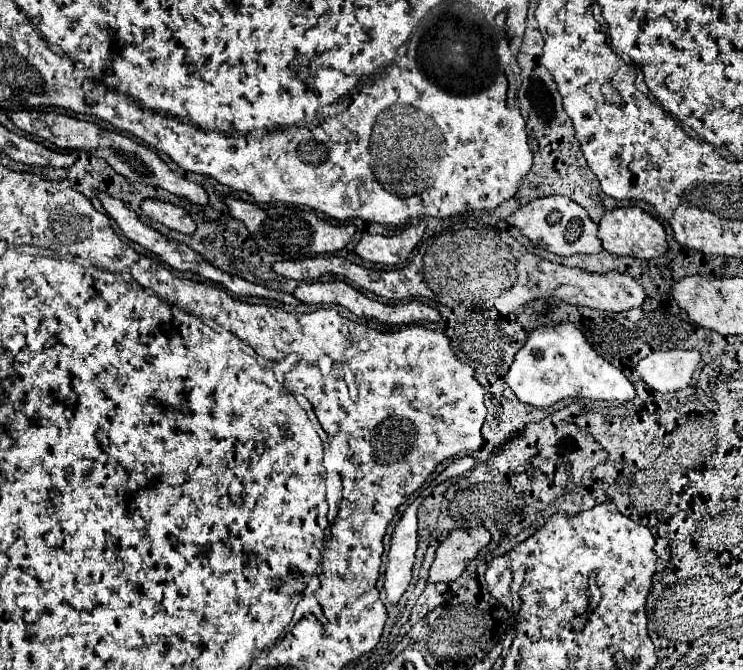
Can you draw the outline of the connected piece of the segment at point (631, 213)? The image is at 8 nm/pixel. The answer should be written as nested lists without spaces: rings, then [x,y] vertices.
[[[620,207],[620,209],[606,211],[600,221],[598,237],[606,251],[620,257],[628,255],[628,257],[638,257],[638,259],[656,259],[668,251],[666,231],[662,223],[640,207]]]

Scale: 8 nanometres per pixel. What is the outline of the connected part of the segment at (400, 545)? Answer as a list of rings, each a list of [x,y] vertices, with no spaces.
[[[416,499],[398,521],[390,553],[388,553],[388,569],[384,575],[384,591],[388,595],[390,603],[396,603],[402,593],[406,591],[410,579],[412,579],[412,565],[414,565],[414,553],[416,553],[416,509],[420,499]]]

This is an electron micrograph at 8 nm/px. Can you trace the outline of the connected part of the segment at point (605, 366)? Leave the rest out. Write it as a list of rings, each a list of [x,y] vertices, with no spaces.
[[[570,321],[558,325],[544,325],[528,335],[526,345],[516,353],[516,359],[506,375],[506,383],[516,397],[534,407],[550,407],[566,397],[588,397],[606,401],[634,399],[634,385],[626,375],[604,361],[586,341],[582,331]]]

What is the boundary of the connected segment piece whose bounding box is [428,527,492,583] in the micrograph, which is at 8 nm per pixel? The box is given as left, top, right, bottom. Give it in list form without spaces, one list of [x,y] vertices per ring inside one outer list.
[[[484,527],[454,529],[436,549],[434,563],[430,567],[432,583],[450,583],[462,575],[466,565],[476,553],[490,543],[490,533]]]

